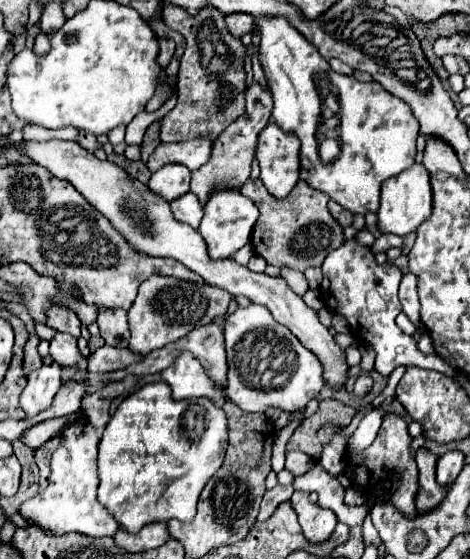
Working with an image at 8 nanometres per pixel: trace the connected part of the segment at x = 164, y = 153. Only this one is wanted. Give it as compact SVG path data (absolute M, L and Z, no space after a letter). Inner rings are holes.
M206 138L160 144L148 158L148 168L156 172L168 162L178 162L178 164L188 166L190 170L198 170L202 164L210 160L210 152L212 152L212 140L206 140Z

